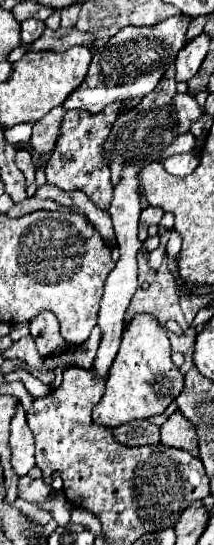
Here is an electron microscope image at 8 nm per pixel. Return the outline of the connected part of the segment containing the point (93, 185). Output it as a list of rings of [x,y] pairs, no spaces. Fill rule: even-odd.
[[[117,101],[107,105],[101,113],[89,113],[83,109],[75,109],[75,111],[67,111],[63,115],[63,123],[61,123],[61,133],[55,145],[53,155],[49,157],[47,165],[45,165],[45,173],[47,173],[47,183],[63,189],[63,191],[71,191],[71,189],[79,189],[83,191],[99,209],[107,211],[107,207],[111,205],[111,195],[113,195],[113,183],[111,183],[111,171],[109,171],[109,161],[103,157],[105,153],[105,139],[109,137],[113,123],[117,121],[117,117],[121,115],[121,107],[127,105],[127,101]]]

